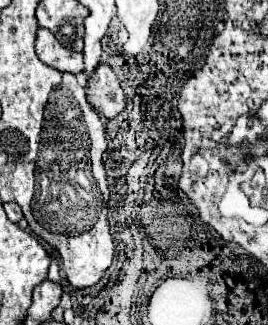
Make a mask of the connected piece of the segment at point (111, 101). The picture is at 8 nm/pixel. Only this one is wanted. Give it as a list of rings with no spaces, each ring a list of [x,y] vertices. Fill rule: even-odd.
[[[100,62],[88,82],[88,100],[106,118],[114,118],[124,108],[124,92],[114,70]]]

